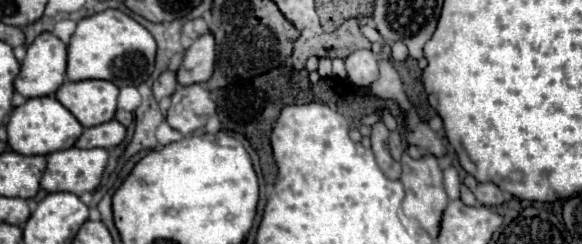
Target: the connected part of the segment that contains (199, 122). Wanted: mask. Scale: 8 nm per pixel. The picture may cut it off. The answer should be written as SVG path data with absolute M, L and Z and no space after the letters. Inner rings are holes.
M202 84L178 86L172 96L172 106L166 114L168 124L182 132L192 134L208 122L210 116L216 114L216 102L210 98L210 92Z

